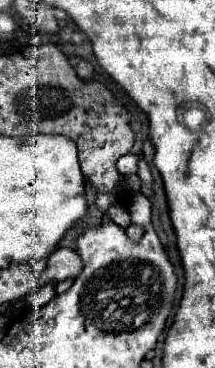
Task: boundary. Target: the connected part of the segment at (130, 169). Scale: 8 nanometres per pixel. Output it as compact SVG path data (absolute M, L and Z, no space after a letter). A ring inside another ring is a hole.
M138 151L138 153L128 153L128 155L124 155L124 157L120 157L118 159L118 171L122 173L122 175L130 175L130 173L134 173L134 171L138 171L138 161L142 159L142 153Z

